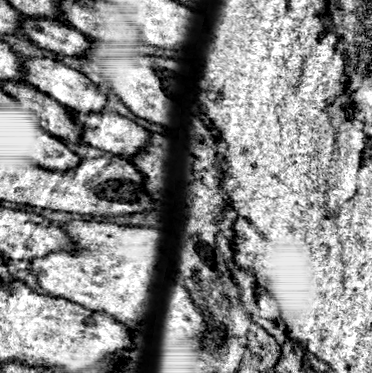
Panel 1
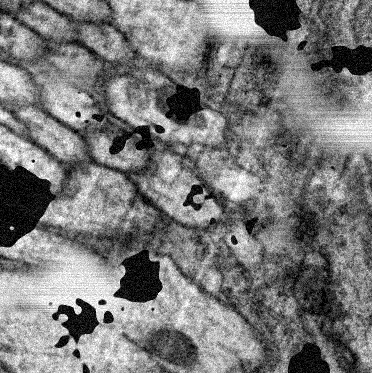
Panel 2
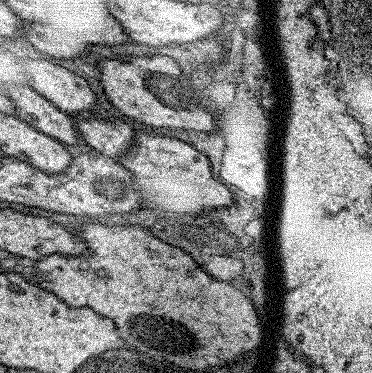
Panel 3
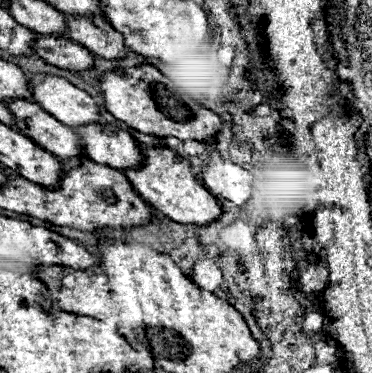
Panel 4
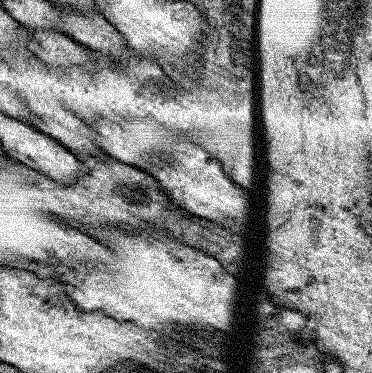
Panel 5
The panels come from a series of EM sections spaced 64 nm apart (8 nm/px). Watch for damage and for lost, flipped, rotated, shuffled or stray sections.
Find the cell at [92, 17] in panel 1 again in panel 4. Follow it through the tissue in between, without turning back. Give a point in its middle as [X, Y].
[94, 32]

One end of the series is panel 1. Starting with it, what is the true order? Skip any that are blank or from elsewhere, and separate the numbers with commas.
1, 3, 5, 4, 2

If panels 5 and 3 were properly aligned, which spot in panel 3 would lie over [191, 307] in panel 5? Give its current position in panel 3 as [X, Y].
[162, 304]

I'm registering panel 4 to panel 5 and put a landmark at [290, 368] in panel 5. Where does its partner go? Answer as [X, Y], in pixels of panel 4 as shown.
[310, 370]

